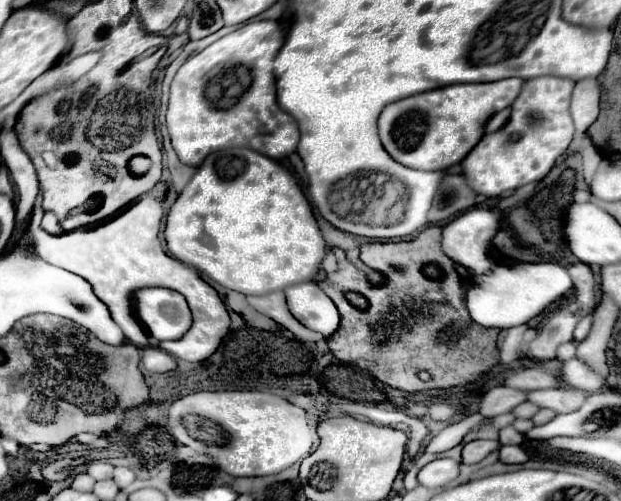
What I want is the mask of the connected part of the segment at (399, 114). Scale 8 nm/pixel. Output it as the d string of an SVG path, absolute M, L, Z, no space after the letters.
M500 79L496 83L460 83L390 103L380 119L378 131L384 149L394 161L422 171L440 171L460 163L480 141L486 121L512 105L522 89L522 79Z

